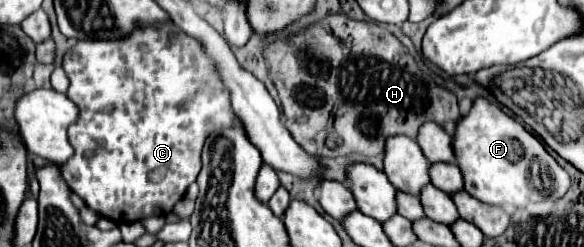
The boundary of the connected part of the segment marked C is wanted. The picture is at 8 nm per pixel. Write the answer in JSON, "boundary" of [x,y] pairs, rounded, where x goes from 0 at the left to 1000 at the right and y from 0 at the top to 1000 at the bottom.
{"boundary":[[[252,101],[252,109],[235,109],[228,117],[217,150],[211,158],[183,158],[183,166],[135,166],[128,174],[111,223],[108,223],[108,279],[118,312],[118,360],[115,360],[115,393],[132,425],[135,466],[132,490],[118,506],[118,579],[128,603],[125,636],[104,668],[104,709],[111,725],[111,741],[118,749],[118,765],[125,781],[132,781],[146,830],[152,846],[159,846],[163,862],[170,862],[173,879],[183,879],[197,903],[228,903],[248,879],[262,879],[262,870],[286,870],[293,862],[296,830],[317,789],[320,757],[337,725],[341,692],[344,692],[344,603],[351,587],[351,563],[382,514],[396,514],[402,490],[402,457],[396,441],[396,401],[392,401],[392,368],[385,360],[385,336],[372,287],[368,247],[354,223],[354,206],[348,198],[348,182],[334,158],[317,142],[310,117],[303,117],[303,101]]]}

